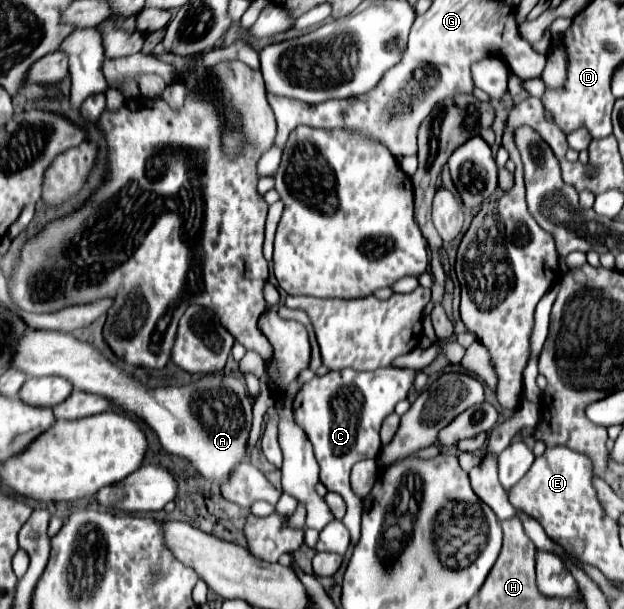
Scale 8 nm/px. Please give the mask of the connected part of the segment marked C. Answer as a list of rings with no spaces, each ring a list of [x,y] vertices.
[[[383,367],[375,371],[355,371],[341,369],[329,371],[323,377],[315,377],[301,387],[301,397],[293,401],[295,423],[307,433],[315,459],[321,467],[321,483],[341,497],[347,503],[347,513],[341,519],[351,533],[351,543],[359,541],[359,523],[361,523],[361,499],[351,491],[349,473],[351,467],[361,459],[375,459],[381,451],[379,427],[387,415],[395,411],[395,405],[407,399],[415,383],[415,369],[397,369]]]

